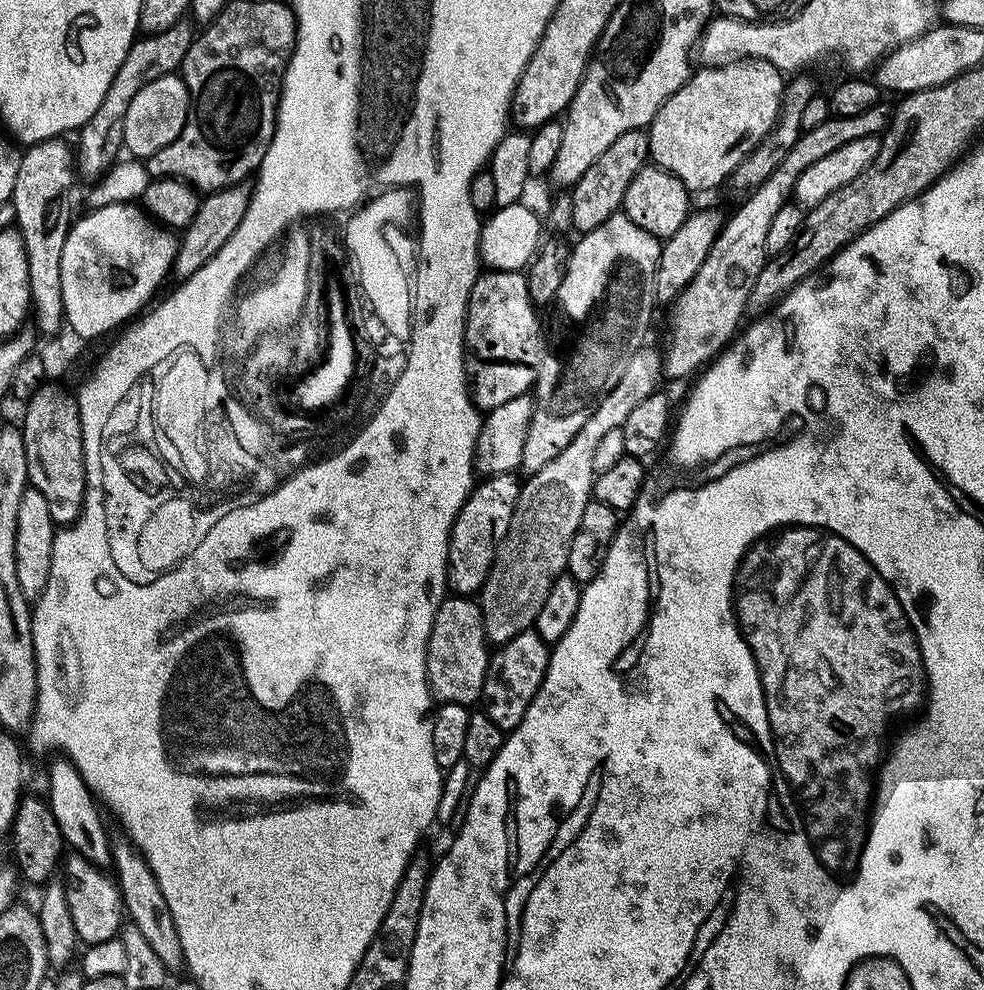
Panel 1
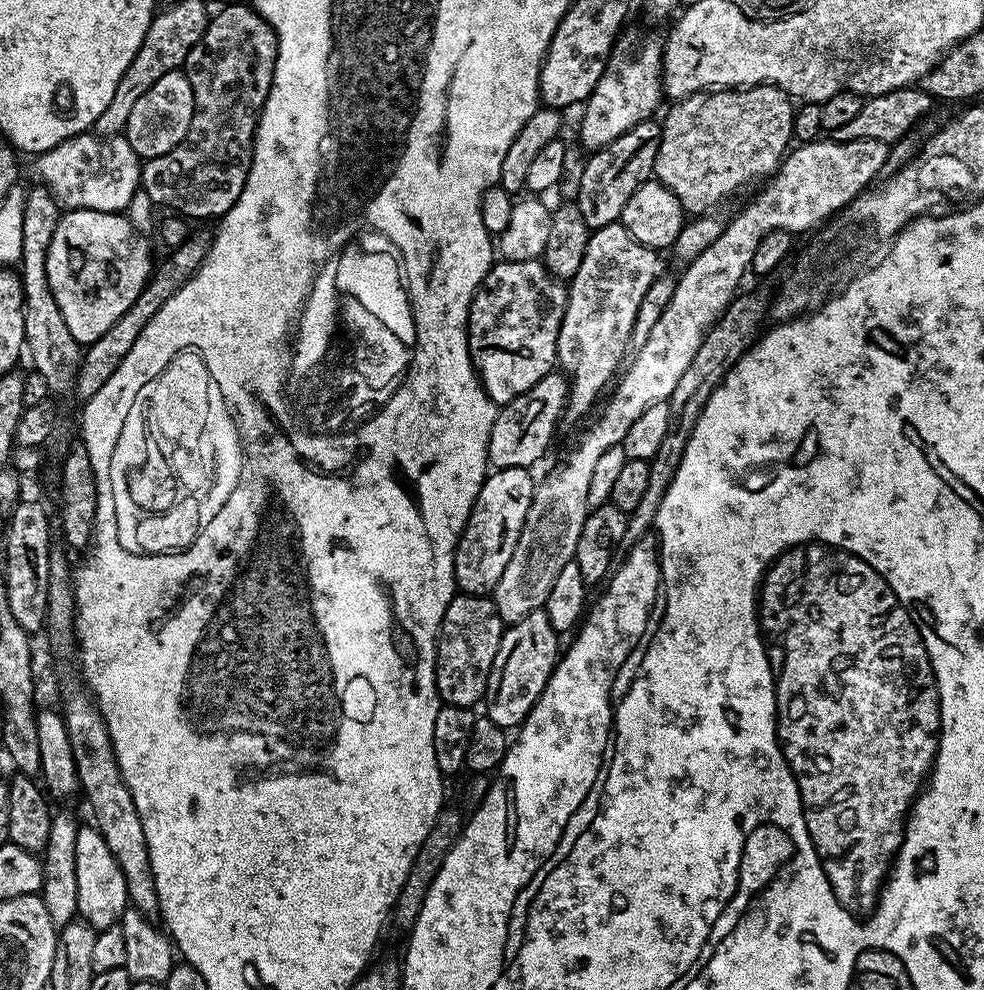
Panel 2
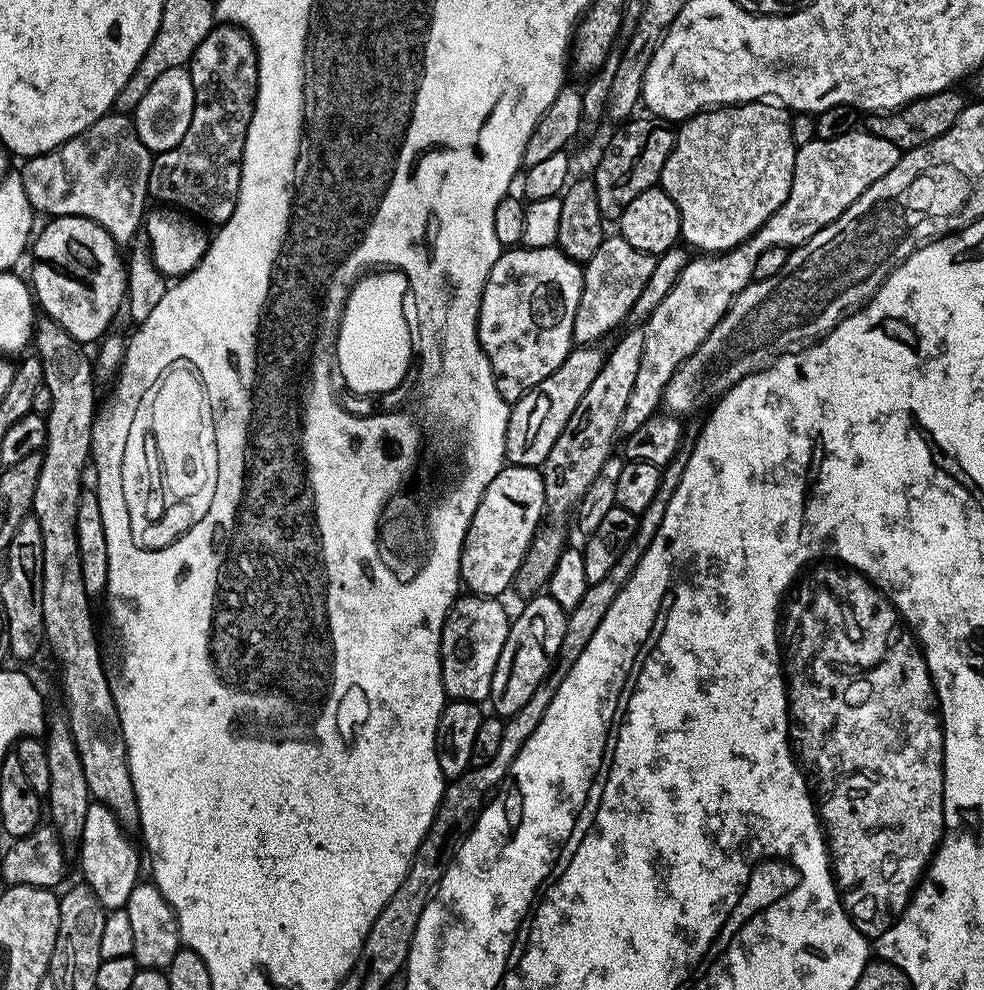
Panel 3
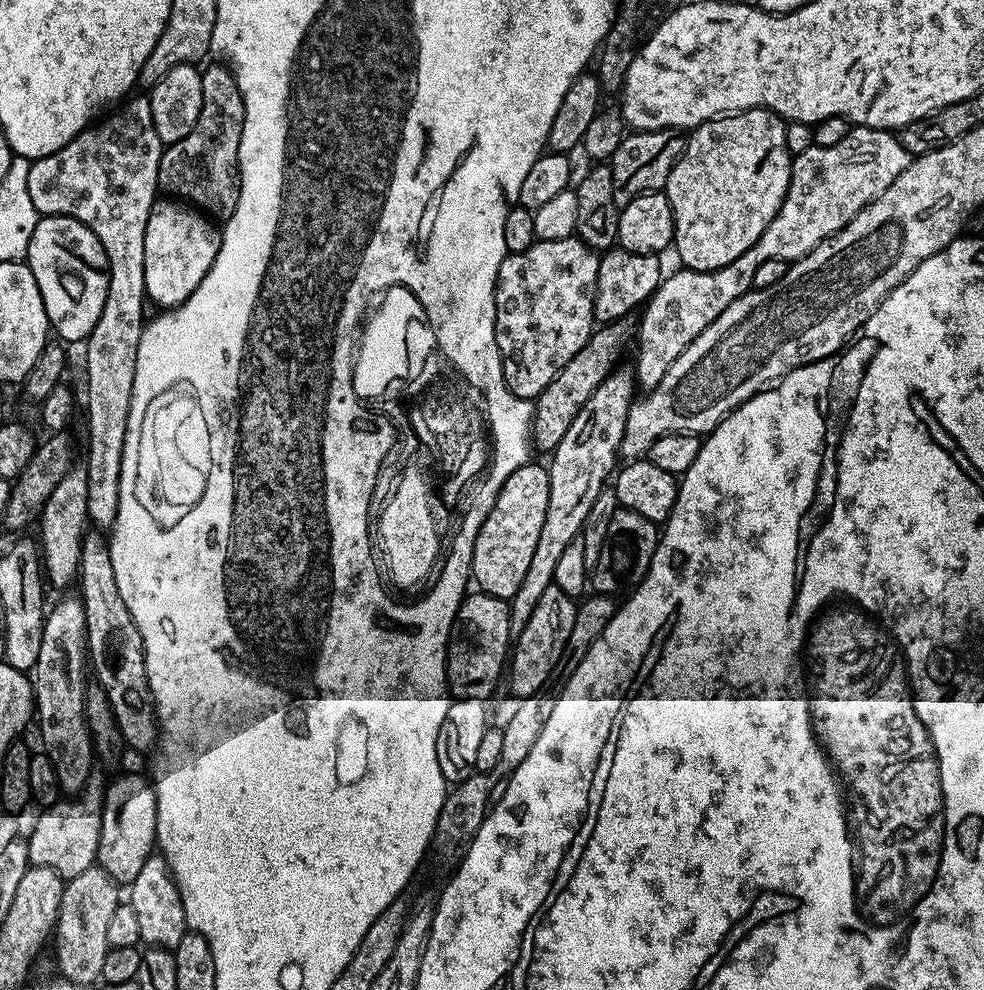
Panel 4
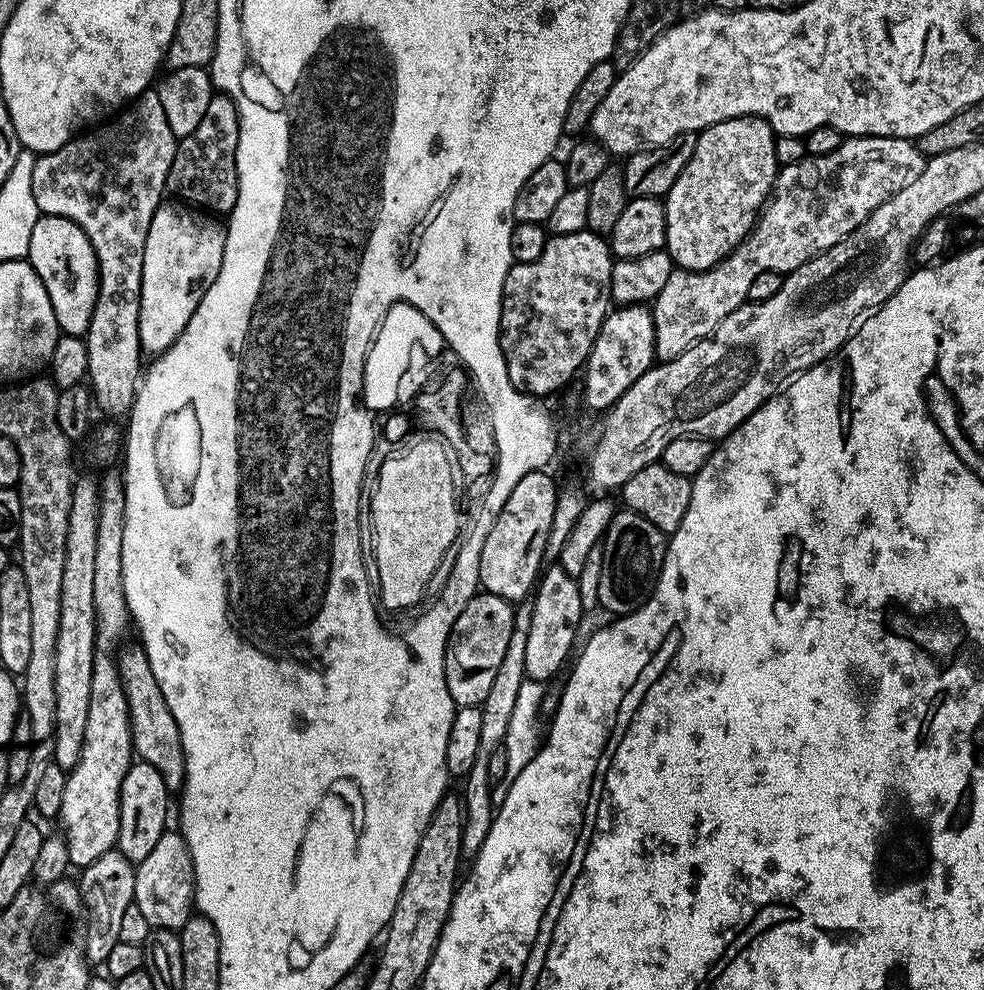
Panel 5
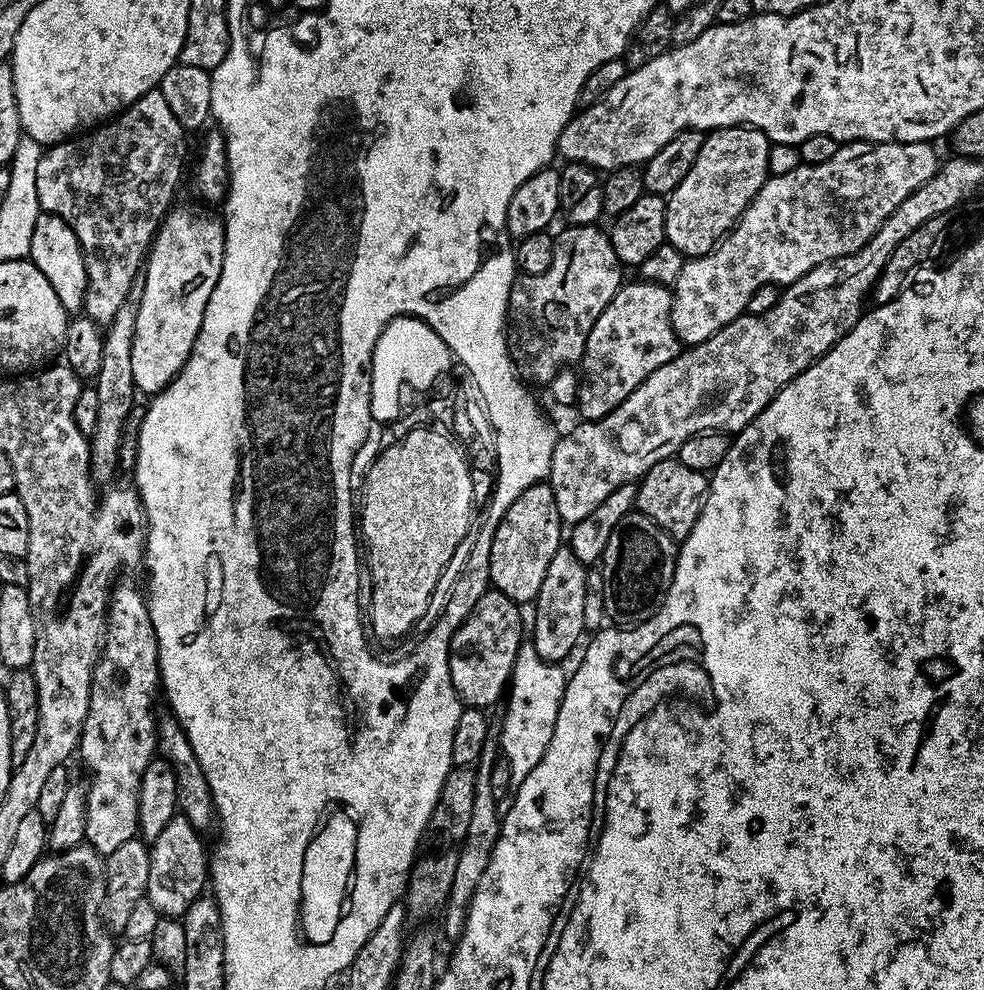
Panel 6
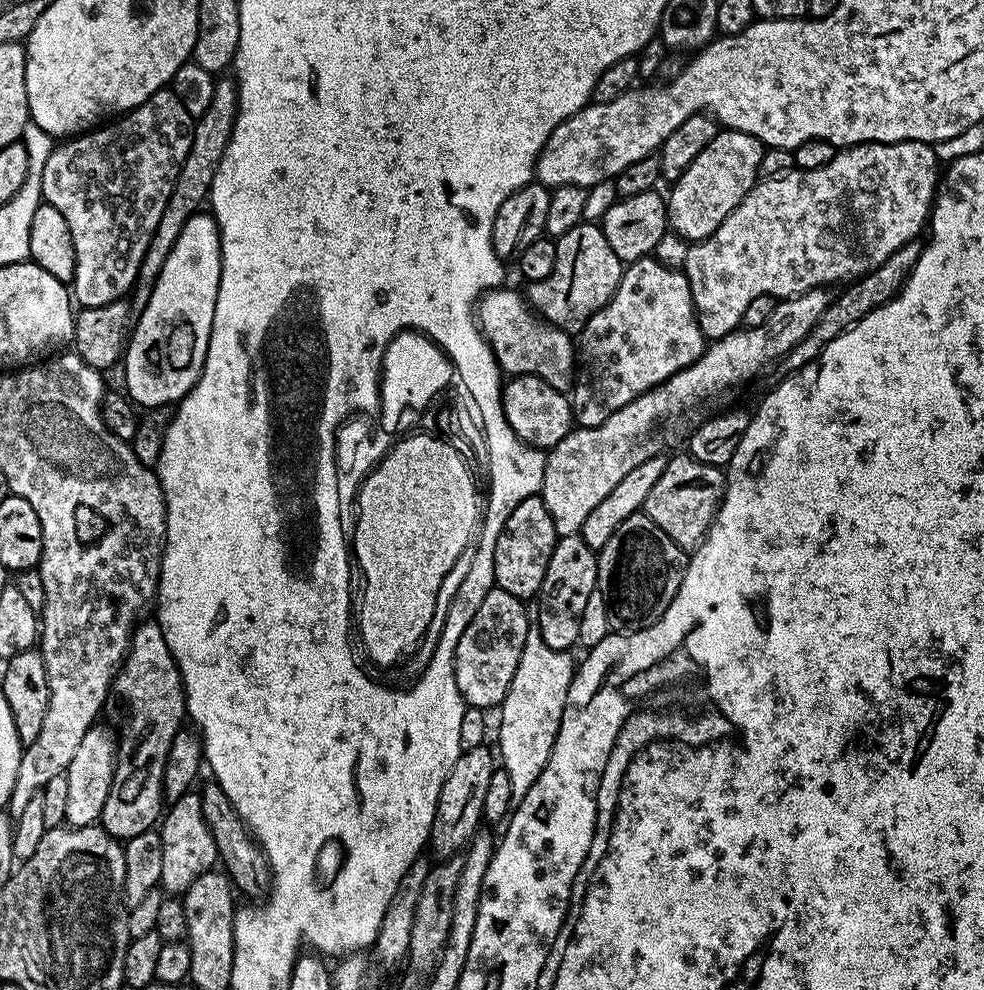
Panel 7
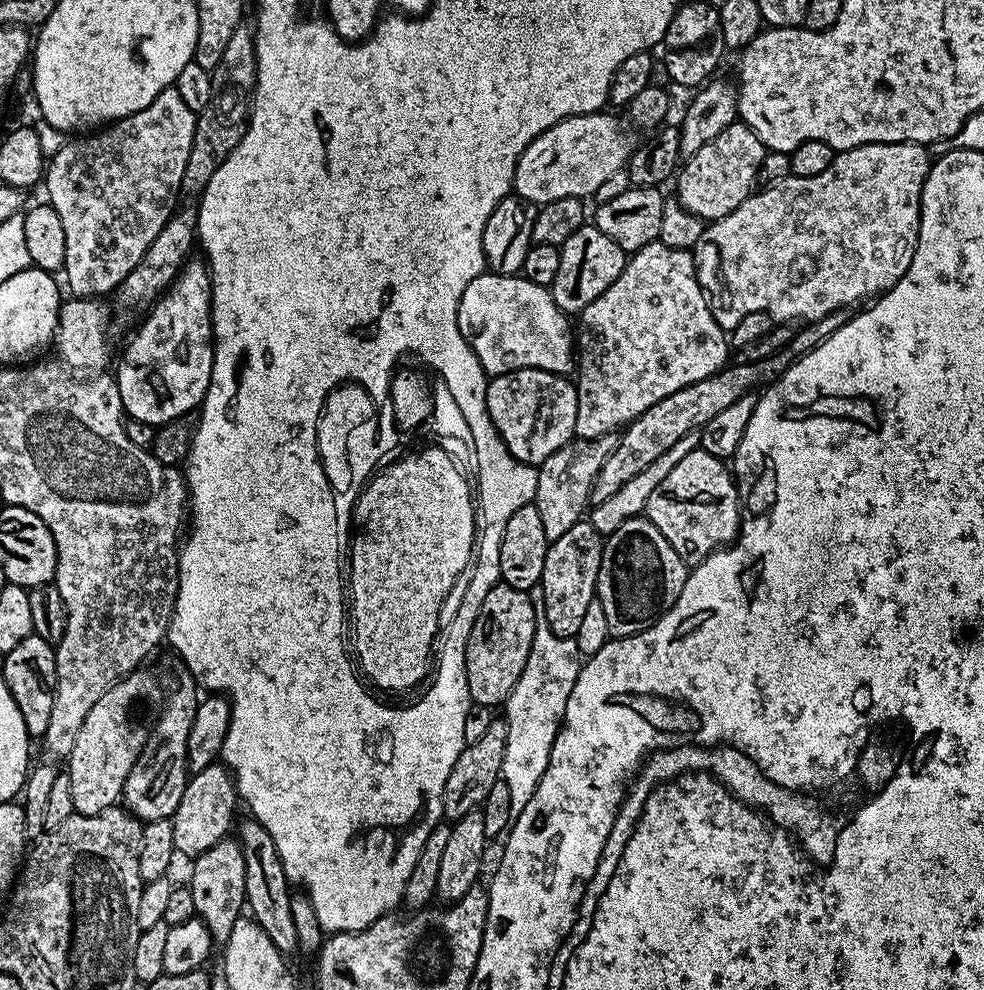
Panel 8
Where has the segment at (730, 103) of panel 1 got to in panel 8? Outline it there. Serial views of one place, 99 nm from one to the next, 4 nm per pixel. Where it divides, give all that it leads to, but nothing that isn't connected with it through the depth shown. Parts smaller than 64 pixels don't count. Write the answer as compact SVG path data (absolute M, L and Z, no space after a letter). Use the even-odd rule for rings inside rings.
M743 122L726 126L718 138L706 142L698 154L683 161L675 181L675 199L699 220L711 222L726 218L726 214L742 206L744 199L751 196L757 187L765 151L764 143Z

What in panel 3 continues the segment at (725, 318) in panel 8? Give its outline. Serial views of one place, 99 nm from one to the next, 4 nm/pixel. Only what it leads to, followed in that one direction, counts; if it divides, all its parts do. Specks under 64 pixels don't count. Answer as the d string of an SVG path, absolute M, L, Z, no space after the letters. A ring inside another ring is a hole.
M853 130L842 134L842 138L815 139L799 145L786 202L778 206L774 215L749 240L736 248L689 259L670 294L666 294L666 298L662 298L662 302L658 302L658 306L648 315L643 325L642 366L638 370L634 390L630 390L626 414L622 414L621 433L638 430L642 422L657 415L666 386L670 378L674 378L674 370L678 370L678 366L682 366L682 362L686 362L686 358L702 346L710 330L718 326L732 305L732 299L752 283L754 266L764 251L771 248L791 250L814 238L818 230L838 219L858 197L866 194L866 190L874 186L882 174L890 174L901 155L901 149L896 148L894 142L886 142L886 138L878 138L867 130Z

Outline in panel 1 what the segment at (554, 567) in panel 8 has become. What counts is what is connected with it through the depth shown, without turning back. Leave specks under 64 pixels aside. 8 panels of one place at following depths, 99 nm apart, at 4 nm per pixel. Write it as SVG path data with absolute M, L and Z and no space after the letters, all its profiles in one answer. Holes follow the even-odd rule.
M535 630L519 632L491 653L484 679L482 710L505 734L519 726L530 702L538 694L548 669L549 655L550 646Z

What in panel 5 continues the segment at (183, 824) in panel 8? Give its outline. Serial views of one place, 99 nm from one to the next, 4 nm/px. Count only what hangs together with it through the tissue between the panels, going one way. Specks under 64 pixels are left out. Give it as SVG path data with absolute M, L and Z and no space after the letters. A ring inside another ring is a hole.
M165 830L162 838L158 838L158 843L154 845L154 850L142 858L140 864L135 865L136 877L134 878L134 898L132 902L142 910L146 917L146 922L150 922L153 928L165 928L171 932L179 932L182 926L194 914L194 905L196 902L196 879L194 878L194 866L190 858L190 850L186 842L180 837L179 831Z

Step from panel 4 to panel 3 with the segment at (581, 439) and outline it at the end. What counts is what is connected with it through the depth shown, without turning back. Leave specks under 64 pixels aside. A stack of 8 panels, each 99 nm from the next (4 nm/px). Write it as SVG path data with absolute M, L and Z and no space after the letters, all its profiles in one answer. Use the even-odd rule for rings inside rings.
M640 326L632 327L636 328L630 329L612 350L607 351L602 370L598 370L582 402L574 406L570 422L566 422L562 434L558 434L558 442L554 442L550 454L544 459L544 507L547 515L556 520L562 519L568 511L571 513L590 490L590 484L598 476L599 470L613 455L612 443L616 436L621 435L622 414L626 414L626 402L630 402L630 390L634 390L634 382L642 366L644 330Z

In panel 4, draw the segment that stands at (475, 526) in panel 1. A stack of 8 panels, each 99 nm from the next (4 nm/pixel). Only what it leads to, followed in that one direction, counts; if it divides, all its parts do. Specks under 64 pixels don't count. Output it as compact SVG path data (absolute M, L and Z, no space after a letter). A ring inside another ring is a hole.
M543 463L523 464L518 470L514 470L514 474L510 474L510 478L506 478L506 482L500 487L494 506L488 511L478 530L478 538L474 538L471 579L479 591L506 601L511 601L512 596L518 594L518 586L522 586L522 578L526 578L526 570L538 546L538 534L542 534L542 522L546 522L546 502L549 494L550 478Z

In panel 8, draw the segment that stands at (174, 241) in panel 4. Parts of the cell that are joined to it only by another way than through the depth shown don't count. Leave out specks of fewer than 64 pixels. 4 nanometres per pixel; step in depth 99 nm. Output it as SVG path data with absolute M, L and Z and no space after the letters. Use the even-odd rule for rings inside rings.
M189 259L180 270L176 283L152 304L144 317L144 325L136 332L136 337L124 352L120 369L114 372L118 394L122 398L125 413L131 419L157 426L187 416L199 409L210 386L214 337L212 334L212 278L208 265L203 259Z

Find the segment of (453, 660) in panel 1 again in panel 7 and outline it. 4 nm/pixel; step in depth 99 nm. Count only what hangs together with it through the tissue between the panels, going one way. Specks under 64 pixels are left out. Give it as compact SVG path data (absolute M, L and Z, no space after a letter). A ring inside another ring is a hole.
M493 586L482 598L482 606L470 616L470 626L462 630L456 647L456 681L467 707L491 710L504 703L518 658L522 658L527 626L525 601L514 594Z

